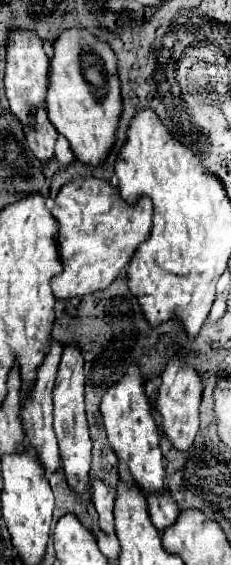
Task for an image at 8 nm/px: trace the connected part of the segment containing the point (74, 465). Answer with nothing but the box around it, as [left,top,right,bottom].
[53,347,91,495]

